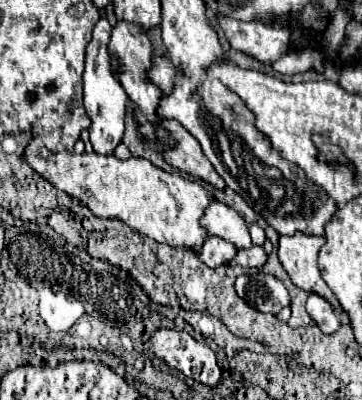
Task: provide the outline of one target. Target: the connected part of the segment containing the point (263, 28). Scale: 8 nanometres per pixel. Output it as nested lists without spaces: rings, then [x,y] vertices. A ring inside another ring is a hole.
[[[219,16],[219,26],[233,50],[239,50],[263,64],[271,64],[289,52],[289,32],[263,22],[243,22]]]

